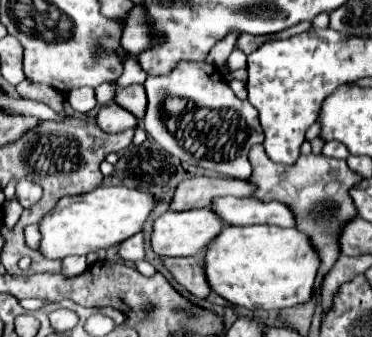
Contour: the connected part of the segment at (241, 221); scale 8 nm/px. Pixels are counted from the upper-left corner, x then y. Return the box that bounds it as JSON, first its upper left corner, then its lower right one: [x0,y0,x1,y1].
[211,197,295,227]

